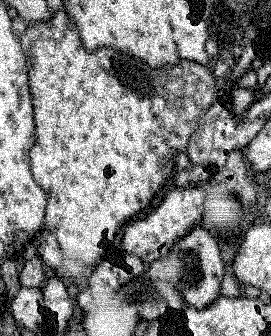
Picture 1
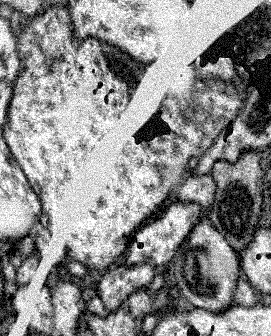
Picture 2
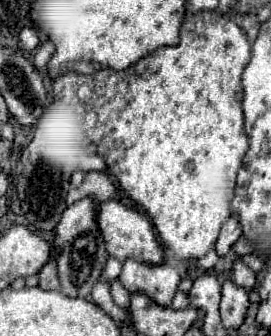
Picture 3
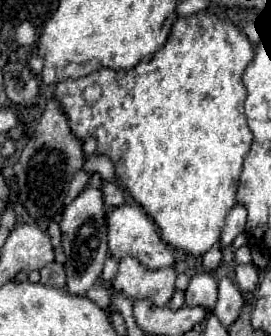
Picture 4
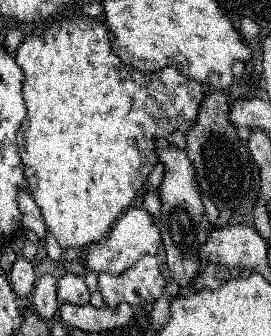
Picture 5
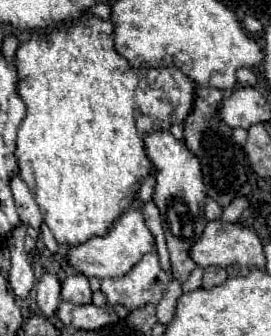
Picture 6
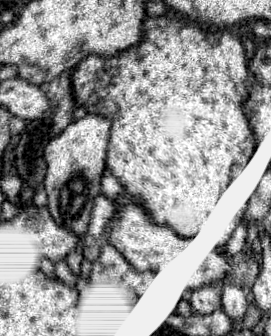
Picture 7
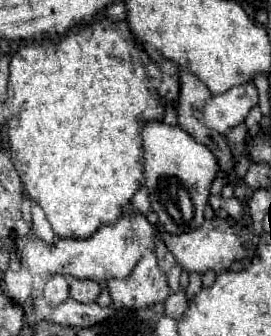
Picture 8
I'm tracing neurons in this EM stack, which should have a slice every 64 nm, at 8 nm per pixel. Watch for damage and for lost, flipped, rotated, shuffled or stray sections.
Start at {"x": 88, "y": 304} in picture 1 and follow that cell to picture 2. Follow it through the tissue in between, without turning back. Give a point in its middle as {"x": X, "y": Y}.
{"x": 95, "y": 305}

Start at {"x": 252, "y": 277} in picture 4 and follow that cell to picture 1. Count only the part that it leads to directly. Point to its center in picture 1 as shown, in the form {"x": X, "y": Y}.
{"x": 32, "y": 275}

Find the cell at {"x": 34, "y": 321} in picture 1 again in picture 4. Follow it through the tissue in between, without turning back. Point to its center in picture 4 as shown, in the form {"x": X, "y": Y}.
{"x": 230, "y": 300}

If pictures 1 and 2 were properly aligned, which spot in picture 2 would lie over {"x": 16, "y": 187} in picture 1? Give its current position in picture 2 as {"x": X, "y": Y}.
{"x": 7, "y": 182}

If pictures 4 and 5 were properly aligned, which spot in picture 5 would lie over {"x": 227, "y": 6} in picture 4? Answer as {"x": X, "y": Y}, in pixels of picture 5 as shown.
{"x": 43, "y": 6}

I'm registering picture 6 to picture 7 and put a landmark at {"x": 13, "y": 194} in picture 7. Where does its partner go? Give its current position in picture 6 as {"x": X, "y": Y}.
{"x": 239, "y": 206}

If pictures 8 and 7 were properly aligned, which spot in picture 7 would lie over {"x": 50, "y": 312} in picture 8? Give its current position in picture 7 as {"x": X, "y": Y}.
{"x": 236, "y": 323}

